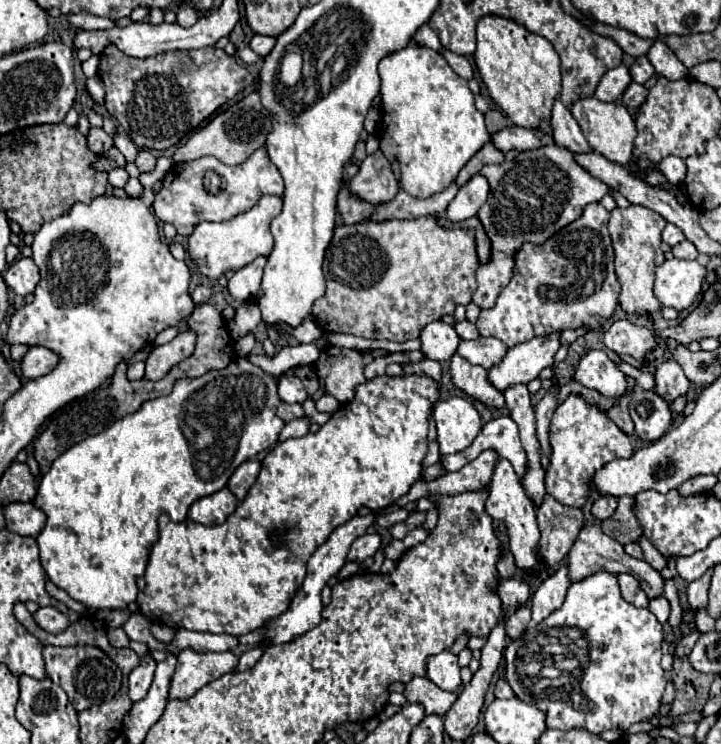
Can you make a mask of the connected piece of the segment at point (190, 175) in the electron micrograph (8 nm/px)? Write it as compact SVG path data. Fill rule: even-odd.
M257 149L245 163L241 165L225 165L215 157L201 157L189 163L175 163L165 179L161 191L155 195L153 201L153 211L163 223L175 225L177 233L183 237L189 237L193 229L201 221L227 221L239 213L249 211L263 195L283 195L283 177L279 177L279 171L267 157L267 149ZM207 169L225 169L225 191L221 197L211 197L203 195L203 173Z

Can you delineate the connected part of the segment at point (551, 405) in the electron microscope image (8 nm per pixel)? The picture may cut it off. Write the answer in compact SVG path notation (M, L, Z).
M553 387L535 407L535 421L537 421L537 437L541 445L541 465L543 471L547 471L549 457L551 457L551 445L549 445L549 425L551 425L551 413L557 407L557 387Z

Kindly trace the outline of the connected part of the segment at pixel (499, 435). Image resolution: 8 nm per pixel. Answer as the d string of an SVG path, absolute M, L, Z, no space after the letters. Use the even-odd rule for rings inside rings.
M497 417L485 423L477 439L465 451L441 457L443 467L447 471L459 471L483 451L495 451L499 457L511 461L517 477L523 481L523 473L527 473L527 455L523 453L519 431L511 417Z

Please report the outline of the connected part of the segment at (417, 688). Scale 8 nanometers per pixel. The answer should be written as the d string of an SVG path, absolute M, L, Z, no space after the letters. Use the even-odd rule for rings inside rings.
M413 677L409 683L405 683L403 695L409 703L421 703L425 707L425 715L435 713L439 717L443 717L457 699L457 693L441 691L425 677Z

